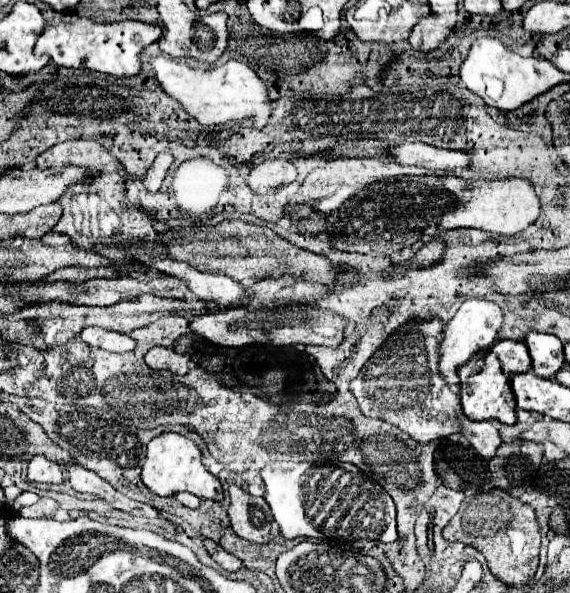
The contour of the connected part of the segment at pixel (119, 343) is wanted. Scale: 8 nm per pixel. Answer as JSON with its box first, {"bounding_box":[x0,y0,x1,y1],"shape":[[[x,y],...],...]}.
{"bounding_box":[78,327,136,353],"shape":[[[88,327],[78,337],[92,347],[100,347],[100,349],[106,349],[112,353],[128,353],[136,347],[136,341],[130,335],[106,331],[100,327]]]}

